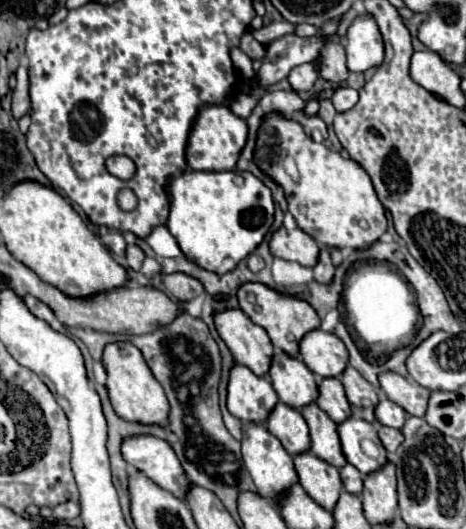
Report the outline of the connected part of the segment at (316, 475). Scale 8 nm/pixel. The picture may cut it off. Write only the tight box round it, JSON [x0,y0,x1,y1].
[294,451,342,511]

